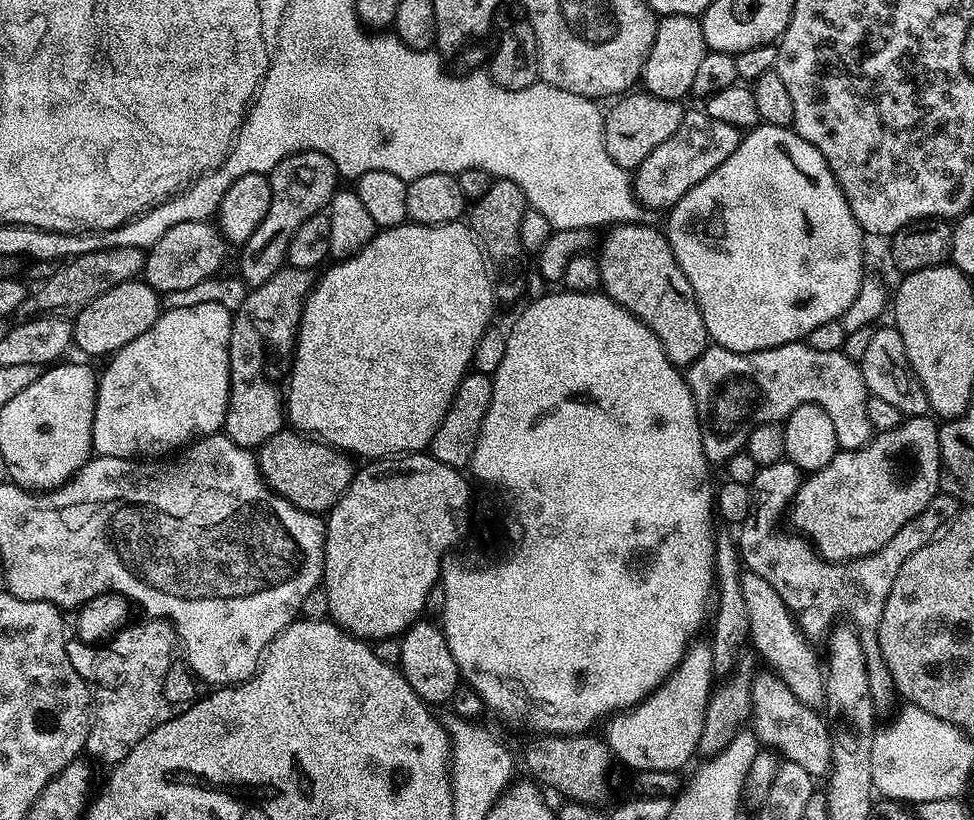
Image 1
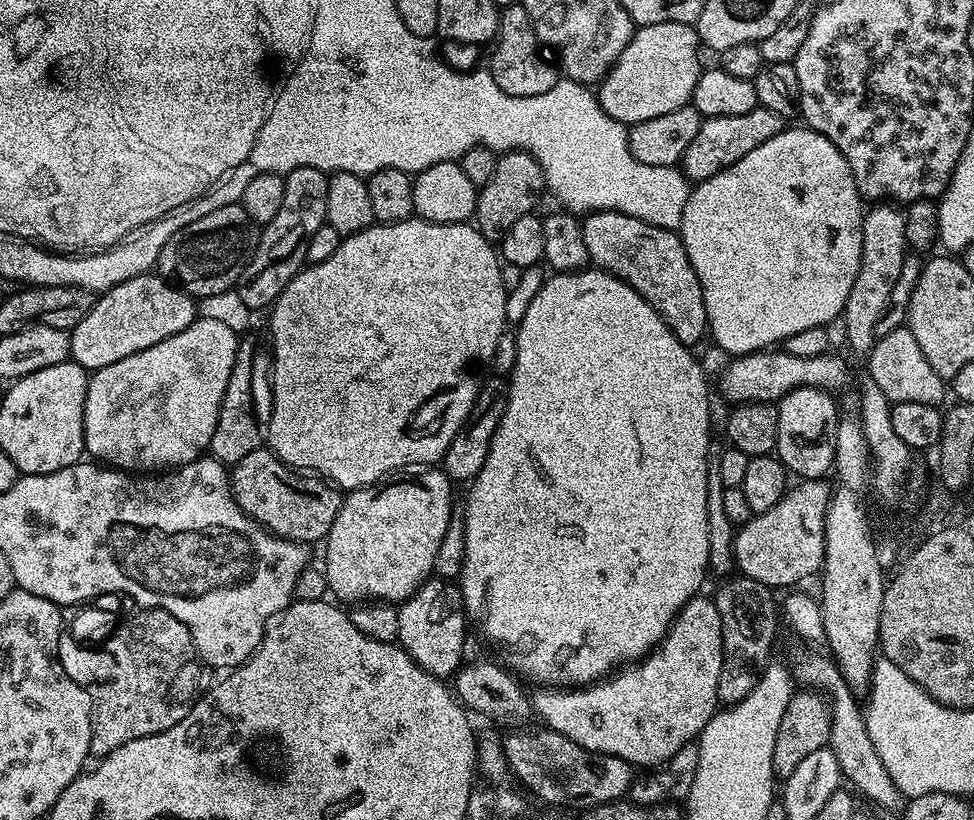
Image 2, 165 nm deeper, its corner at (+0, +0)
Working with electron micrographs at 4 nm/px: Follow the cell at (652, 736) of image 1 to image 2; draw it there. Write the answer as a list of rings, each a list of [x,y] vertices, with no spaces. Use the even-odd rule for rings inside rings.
[[[704,594],[697,595],[688,601],[686,607],[672,621],[672,626],[659,644],[653,647],[647,656],[621,667],[615,674],[609,675],[603,682],[589,684],[578,688],[553,688],[551,686],[541,687],[536,693],[531,693],[530,699],[537,717],[544,719],[543,723],[551,728],[553,732],[562,734],[566,738],[570,738],[570,742],[578,742],[578,746],[582,746],[591,752],[601,752],[607,756],[614,758],[622,758],[626,763],[639,766],[639,764],[648,764],[644,766],[659,766],[665,763],[671,756],[678,754],[678,750],[682,750],[682,746],[693,743],[699,737],[706,725],[710,722],[710,718],[715,716],[718,711],[718,674],[722,674],[722,622],[720,615],[716,609],[715,599],[704,597]]]

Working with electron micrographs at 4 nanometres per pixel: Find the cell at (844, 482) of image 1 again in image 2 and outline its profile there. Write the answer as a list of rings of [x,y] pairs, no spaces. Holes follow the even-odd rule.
[[[821,478],[818,480],[805,480],[801,479],[799,482],[793,483],[791,487],[785,491],[783,498],[781,498],[776,505],[774,505],[770,510],[761,512],[759,514],[753,515],[751,520],[748,520],[746,523],[739,525],[735,529],[735,540],[733,542],[733,554],[735,556],[735,567],[738,569],[739,575],[749,576],[754,578],[754,582],[762,582],[767,588],[773,590],[779,590],[779,588],[788,588],[791,589],[793,586],[791,584],[796,584],[799,580],[804,580],[807,576],[812,576],[821,571],[824,567],[824,513],[828,510],[828,505],[832,499],[833,489],[828,488],[829,481],[827,479]]]

